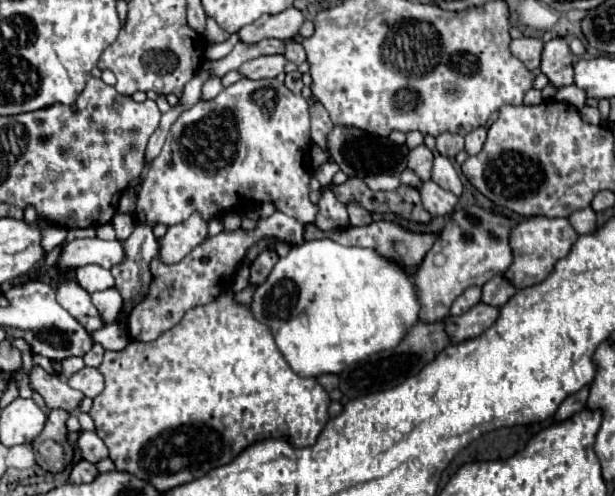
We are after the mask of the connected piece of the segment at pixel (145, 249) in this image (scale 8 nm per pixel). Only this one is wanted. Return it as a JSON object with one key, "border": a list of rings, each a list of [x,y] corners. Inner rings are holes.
{"border":[[[139,223],[129,239],[125,239],[125,259],[111,269],[115,289],[123,295],[123,313],[129,313],[149,291],[153,279],[149,271],[151,259],[157,255],[157,241],[153,227]]]}

